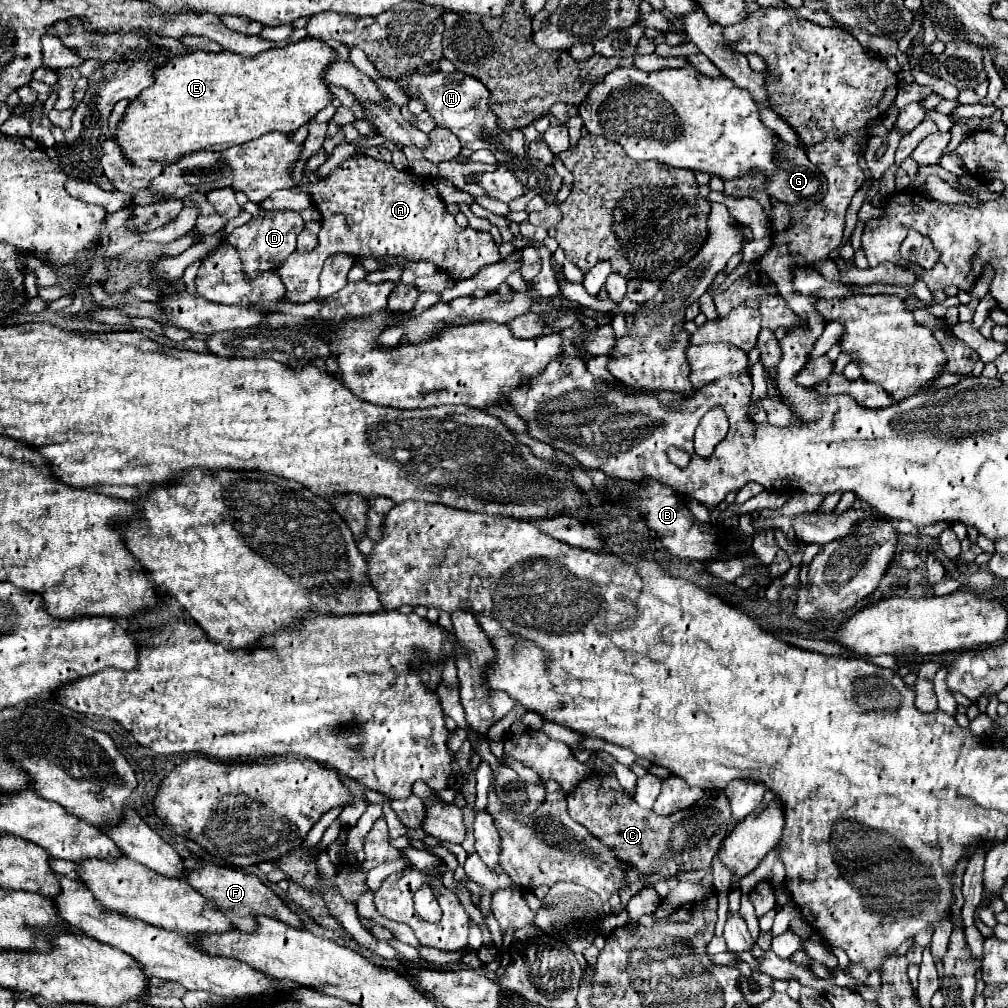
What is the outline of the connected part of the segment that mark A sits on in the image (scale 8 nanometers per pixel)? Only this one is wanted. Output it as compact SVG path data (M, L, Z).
M362 152L346 158L324 180L300 184L298 190L304 192L320 212L322 228L316 250L306 254L292 252L278 268L288 302L306 304L318 298L318 276L324 260L338 252L374 258L396 256L410 262L426 260L454 278L470 278L480 268L502 260L490 234L456 224L454 216L446 212L446 204L430 178L398 172L390 162L376 160Z

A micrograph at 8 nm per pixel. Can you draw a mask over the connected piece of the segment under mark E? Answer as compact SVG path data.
M316 38L290 42L282 48L272 48L256 56L244 58L234 52L210 54L196 50L180 54L168 60L168 64L164 64L164 68L156 72L156 82L144 92L140 92L134 102L128 104L124 118L120 120L114 132L114 140L124 152L126 162L146 168L154 162L170 164L194 152L222 152L230 146L256 140L274 130L294 134L302 124L312 120L334 98L320 78L320 74L334 58L336 52Z

